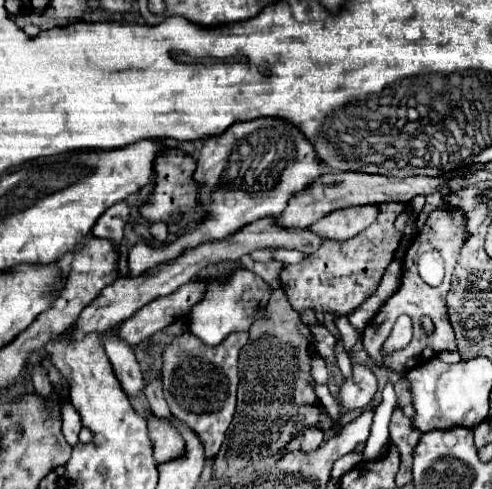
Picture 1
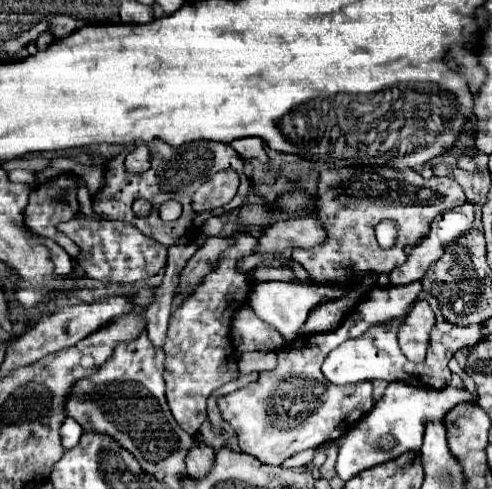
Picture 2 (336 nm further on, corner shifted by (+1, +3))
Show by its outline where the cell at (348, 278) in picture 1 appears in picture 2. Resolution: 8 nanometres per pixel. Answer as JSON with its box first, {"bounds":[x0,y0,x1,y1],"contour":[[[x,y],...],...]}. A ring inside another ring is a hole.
{"bounds":[292,167,466,289],"contour":[[[344,167],[320,173],[318,201],[314,215],[320,217],[328,241],[314,251],[294,249],[292,261],[300,263],[316,283],[350,289],[362,283],[366,275],[390,273],[406,261],[404,247],[426,237],[436,215],[466,203],[462,187],[450,177],[422,179],[416,171],[394,171],[388,167]],[[382,219],[396,219],[400,237],[394,249],[382,251],[374,237],[374,225]]]}

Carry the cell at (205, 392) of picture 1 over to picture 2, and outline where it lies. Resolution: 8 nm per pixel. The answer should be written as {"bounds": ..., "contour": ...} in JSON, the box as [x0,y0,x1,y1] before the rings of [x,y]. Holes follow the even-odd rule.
{"bounds":[162,235,258,435],"contour":[[[242,235],[242,239],[238,239],[238,247],[232,247],[226,251],[226,255],[222,255],[218,271],[206,275],[202,285],[198,285],[194,293],[182,301],[182,307],[170,315],[168,337],[162,347],[166,353],[166,399],[174,419],[190,435],[196,435],[202,423],[208,419],[206,401],[212,391],[228,381],[238,379],[240,375],[238,351],[230,337],[230,321],[238,307],[238,299],[242,305],[250,291],[248,273],[240,271],[238,263],[246,255],[254,253],[256,245],[258,241],[254,237]]]}

